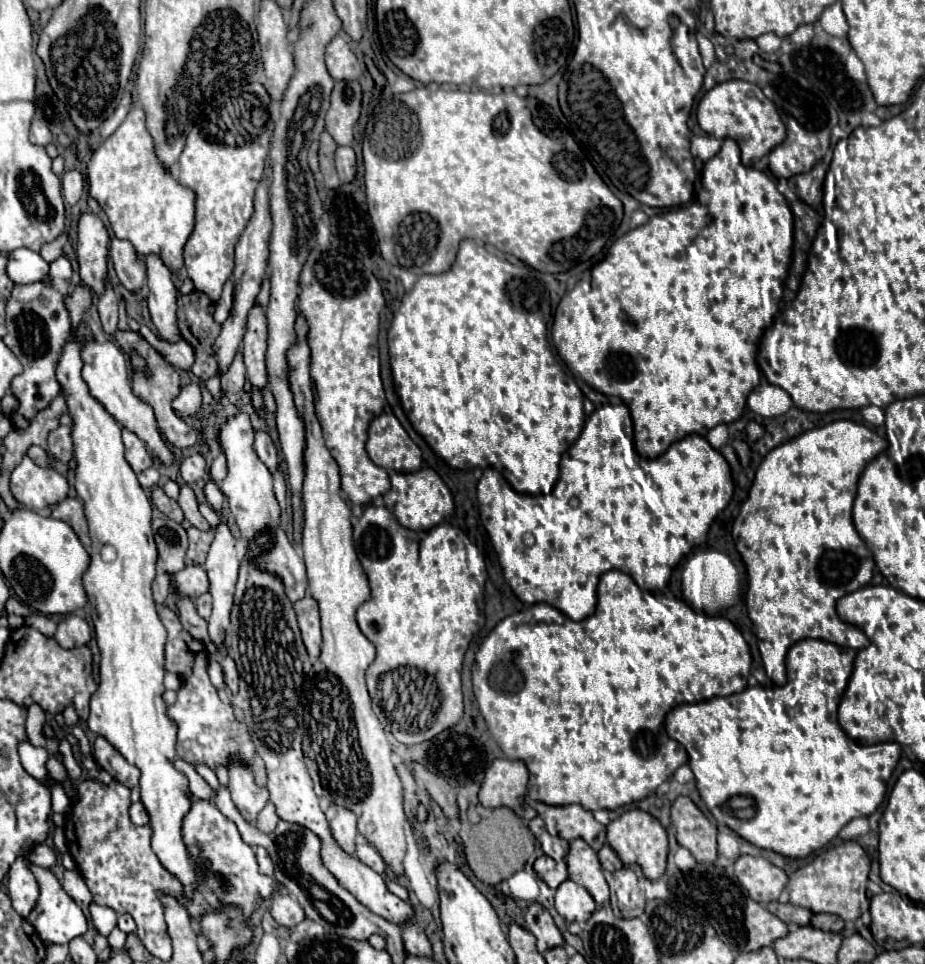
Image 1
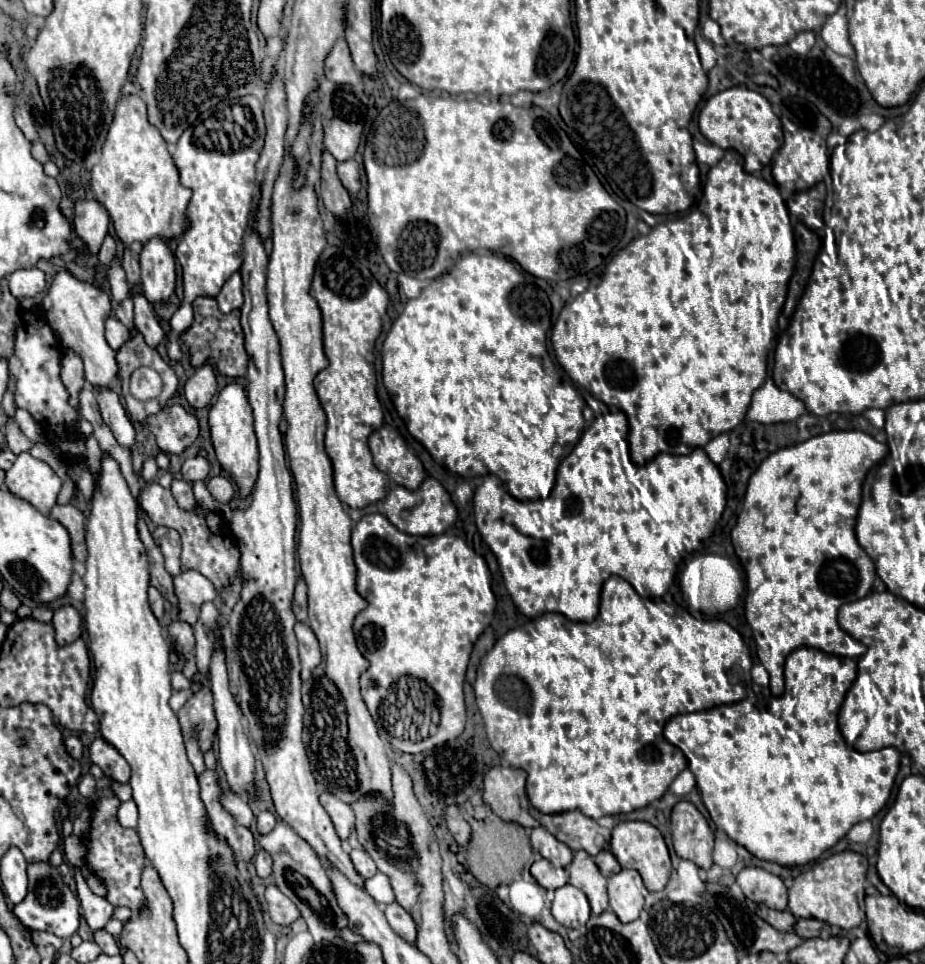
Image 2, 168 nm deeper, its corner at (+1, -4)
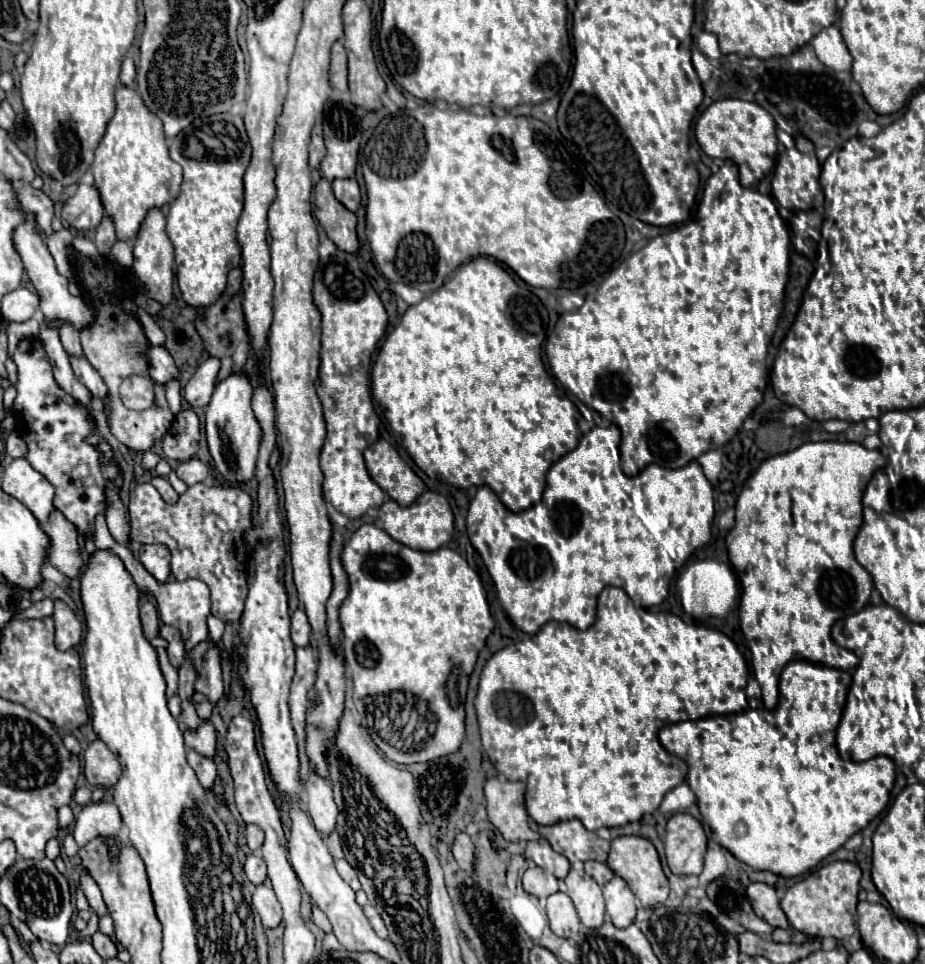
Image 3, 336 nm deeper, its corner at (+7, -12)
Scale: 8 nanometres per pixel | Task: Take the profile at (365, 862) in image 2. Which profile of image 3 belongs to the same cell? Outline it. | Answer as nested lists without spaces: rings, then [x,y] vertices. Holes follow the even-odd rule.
[[[339,859],[339,861],[335,863],[335,869],[337,869],[337,873],[343,877],[343,881],[345,881],[353,891],[359,891],[359,889],[361,889],[361,883],[359,883],[359,879],[357,879],[355,869],[353,869],[345,859]]]

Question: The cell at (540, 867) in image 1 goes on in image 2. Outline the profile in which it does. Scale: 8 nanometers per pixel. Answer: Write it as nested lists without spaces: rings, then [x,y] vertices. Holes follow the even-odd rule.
[[[539,859],[531,865],[531,875],[537,879],[537,883],[547,889],[547,891],[555,891],[559,887],[563,887],[569,881],[569,873],[563,867],[555,867],[551,865],[551,861],[547,859]]]

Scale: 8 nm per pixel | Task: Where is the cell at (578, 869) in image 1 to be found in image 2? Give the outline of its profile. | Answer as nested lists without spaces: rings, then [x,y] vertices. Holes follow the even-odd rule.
[[[575,851],[567,871],[569,883],[587,895],[591,911],[595,915],[603,913],[607,909],[607,879],[599,873],[593,857],[585,851]]]

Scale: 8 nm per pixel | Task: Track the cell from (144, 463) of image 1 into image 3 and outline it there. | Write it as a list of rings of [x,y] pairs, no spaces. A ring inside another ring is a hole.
[[[71,357],[71,367],[75,371],[75,375],[79,377],[79,381],[95,395],[95,397],[105,397],[107,395],[107,387],[101,381],[99,373],[93,369],[93,365],[89,365],[89,361],[85,361],[85,357]]]

